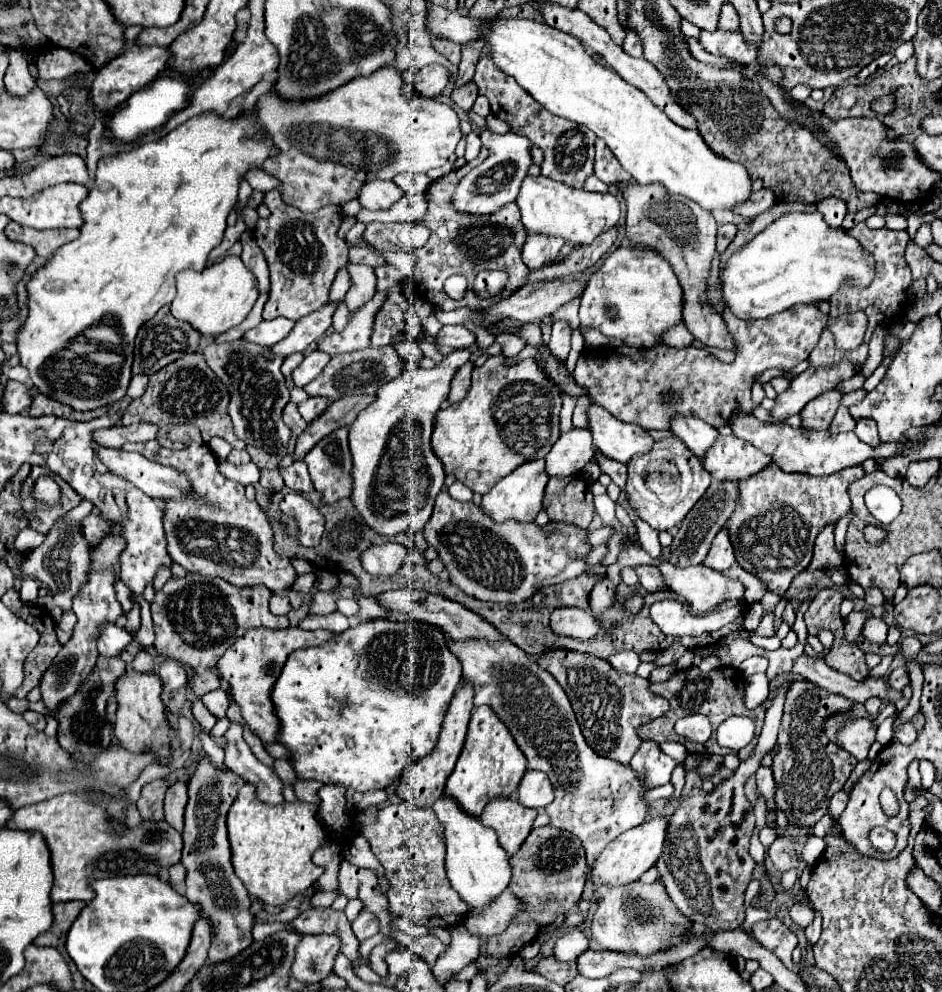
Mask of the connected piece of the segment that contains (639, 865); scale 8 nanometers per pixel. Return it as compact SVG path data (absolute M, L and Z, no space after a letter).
M656 817L652 821L646 821L642 825L636 825L628 831L624 831L612 843L608 843L608 847L600 853L600 857L596 859L594 869L592 869L592 879L596 883L608 883L608 885L624 885L624 883L640 879L640 875L646 869L650 869L656 863L656 859L660 857L660 851L666 841L666 833L668 833L666 817Z

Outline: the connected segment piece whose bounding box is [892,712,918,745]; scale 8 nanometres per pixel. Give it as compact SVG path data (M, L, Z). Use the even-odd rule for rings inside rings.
M897 712L896 714L892 727L894 731L894 736L896 740L902 743L903 745L910 745L916 740L918 736L917 731L915 730L910 721L906 721L904 725L896 725L898 713L899 712Z

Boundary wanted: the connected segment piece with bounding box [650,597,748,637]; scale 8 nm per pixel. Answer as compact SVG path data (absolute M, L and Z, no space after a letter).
M742 597L736 607L728 608L726 611L710 613L710 615L694 615L688 613L686 607L682 607L678 601L664 599L650 607L650 617L666 635L684 637L684 635L702 635L702 633L716 631L728 625L728 619L730 623L734 623L736 615L744 609L748 609L748 605L746 599Z

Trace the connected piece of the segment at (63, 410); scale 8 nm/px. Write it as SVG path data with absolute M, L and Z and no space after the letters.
M36 395L32 405L30 405L30 415L40 417L40 415L58 415L74 421L88 421L94 417L102 417L108 413L108 407L98 407L96 411L72 411L72 407L64 407L64 403L56 403L56 399L48 399L46 395Z

